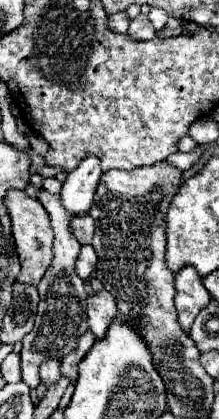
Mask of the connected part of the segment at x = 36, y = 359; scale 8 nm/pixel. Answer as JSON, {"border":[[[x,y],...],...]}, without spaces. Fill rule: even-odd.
{"border":[[[40,188],[36,192],[36,198],[40,200],[40,204],[44,204],[44,208],[52,220],[54,260],[38,284],[40,304],[38,304],[34,330],[28,336],[24,336],[24,340],[22,340],[22,346],[24,346],[20,352],[22,380],[30,388],[36,388],[40,384],[40,378],[38,378],[40,364],[50,358],[62,360],[64,356],[68,356],[76,348],[80,336],[88,330],[88,324],[86,324],[86,296],[88,294],[84,290],[84,280],[76,274],[76,258],[78,258],[82,244],[76,240],[76,236],[72,234],[72,228],[70,228],[70,220],[74,218],[74,214],[64,210],[64,206],[60,202],[60,194],[50,194],[44,188]]]}

